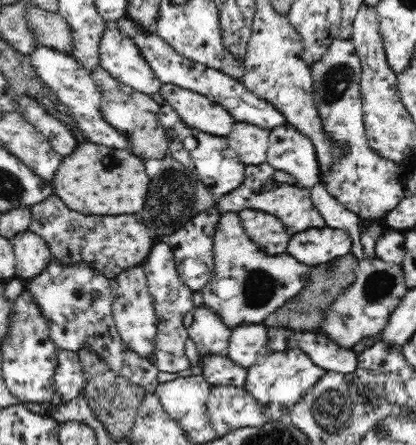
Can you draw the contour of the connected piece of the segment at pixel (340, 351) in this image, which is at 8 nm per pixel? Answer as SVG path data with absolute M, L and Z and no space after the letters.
M318 332L300 333L298 346L309 359L325 371L353 373L357 369L359 354L345 349Z

